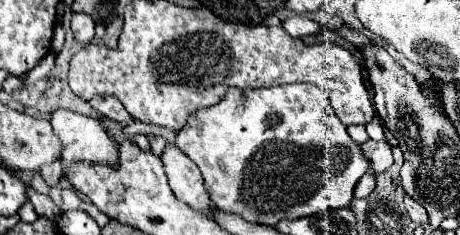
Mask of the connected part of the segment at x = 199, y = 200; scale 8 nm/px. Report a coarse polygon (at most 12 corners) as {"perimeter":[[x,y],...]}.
{"perimeter":[[166,146],[162,162],[176,198],[212,218],[198,166]]}

